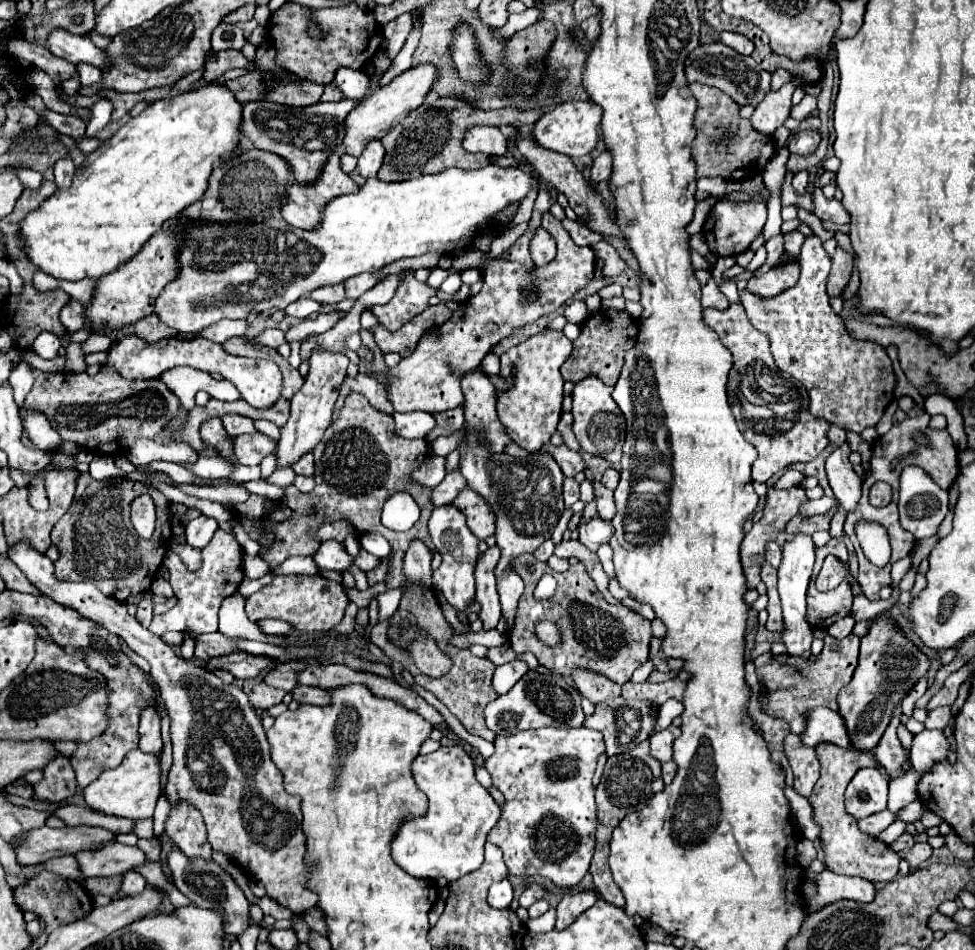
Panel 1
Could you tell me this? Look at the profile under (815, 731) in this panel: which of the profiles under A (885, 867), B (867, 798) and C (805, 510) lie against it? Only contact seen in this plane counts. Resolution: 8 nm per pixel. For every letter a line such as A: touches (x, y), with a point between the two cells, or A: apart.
A: touches (833, 744)
B: apart
C: apart

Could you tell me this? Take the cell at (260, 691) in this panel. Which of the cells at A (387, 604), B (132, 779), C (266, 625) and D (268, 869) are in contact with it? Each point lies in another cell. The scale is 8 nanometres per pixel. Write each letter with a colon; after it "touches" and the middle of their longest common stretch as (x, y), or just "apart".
A: apart
B: apart
C: apart
D: touches (249, 701)

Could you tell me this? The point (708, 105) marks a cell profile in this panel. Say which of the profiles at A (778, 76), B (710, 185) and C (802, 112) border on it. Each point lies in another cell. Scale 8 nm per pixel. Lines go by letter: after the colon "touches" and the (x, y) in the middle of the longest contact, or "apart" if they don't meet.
A: apart
B: touches (714, 176)
C: apart

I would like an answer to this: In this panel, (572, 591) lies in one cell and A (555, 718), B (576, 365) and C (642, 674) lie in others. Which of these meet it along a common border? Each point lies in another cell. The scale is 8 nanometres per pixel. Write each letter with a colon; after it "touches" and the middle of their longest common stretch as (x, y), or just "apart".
A: touches (560, 674)
B: apart
C: touches (638, 667)

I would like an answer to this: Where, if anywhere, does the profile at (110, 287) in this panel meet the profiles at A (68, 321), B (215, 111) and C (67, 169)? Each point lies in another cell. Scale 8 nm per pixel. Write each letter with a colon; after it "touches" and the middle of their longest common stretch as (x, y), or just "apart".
A: touches (83, 315)
B: touches (131, 257)
C: apart

